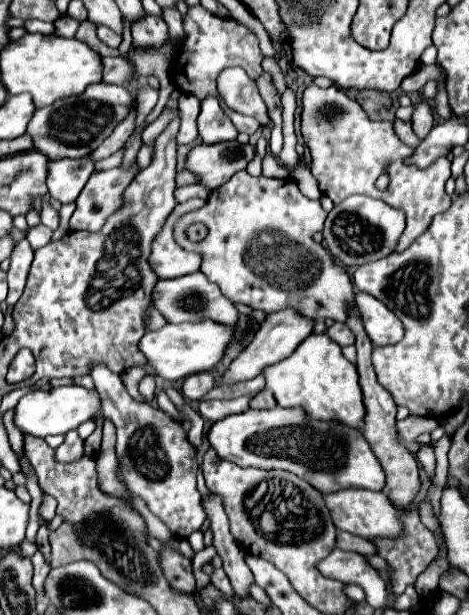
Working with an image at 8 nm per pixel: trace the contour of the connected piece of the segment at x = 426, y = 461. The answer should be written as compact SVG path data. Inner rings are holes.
M420 446L420 450L418 450L416 458L418 458L418 462L422 464L422 468L426 470L426 474L428 474L430 478L434 478L436 458L434 458L434 450L432 450L432 446Z

